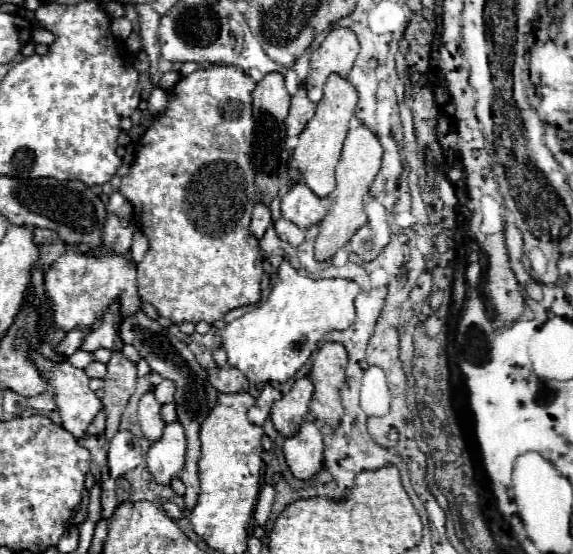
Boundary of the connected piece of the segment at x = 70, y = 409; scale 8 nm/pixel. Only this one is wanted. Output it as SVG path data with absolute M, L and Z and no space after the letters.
M31 351L31 359L35 361L35 365L39 367L39 371L49 381L49 385L51 385L51 389L55 393L55 405L59 409L63 427L69 433L73 433L77 437L77 441L79 441L83 437L83 433L87 431L89 423L95 419L95 415L103 409L101 399L95 395L95 391L89 389L89 377L87 377L85 369L77 369L77 367L73 367L67 361L63 361L63 363L51 363L39 351Z

